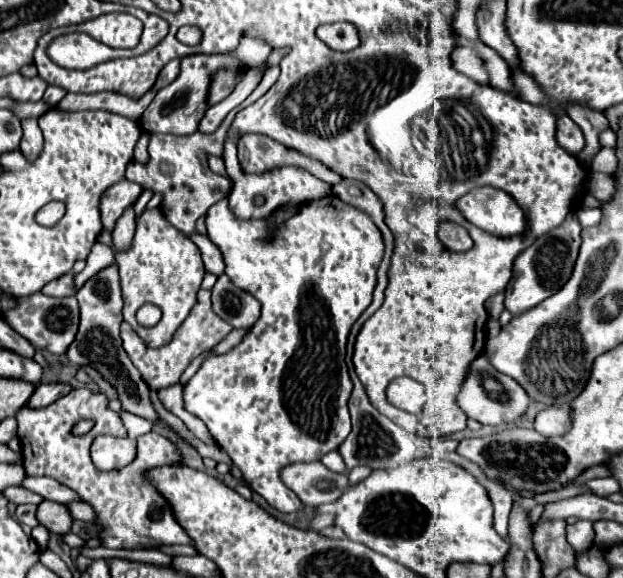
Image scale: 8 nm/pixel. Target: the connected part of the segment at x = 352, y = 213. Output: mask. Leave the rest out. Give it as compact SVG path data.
M327 193L325 197L321 199L315 199L315 201L309 201L309 203L303 203L297 207L297 213L289 219L285 219L283 223L279 223L277 229L271 229L269 227L269 219L237 219L233 215L233 211L229 209L229 201L227 199L221 199L219 203L215 203L207 215L205 215L205 225L207 225L207 237L219 247L221 255L223 255L223 261L225 261L225 275L231 279L231 283L235 287L241 287L243 291L251 293L255 299L259 299L261 303L261 321L257 321L251 331L241 339L239 345L235 345L229 353L225 355L209 355L199 371L189 379L189 383L185 385L183 389L183 399L185 399L185 409L191 411L193 415L197 415L205 425L207 429L211 431L213 439L219 443L219 447L223 451L227 451L227 455L233 459L233 463L237 465L237 469L241 471L243 479L257 491L261 493L269 505L273 505L275 509L283 511L283 513L293 513L293 511L299 511L303 509L303 503L299 501L299 497L285 487L285 483L281 481L279 477L279 469L285 467L285 465L291 465L291 463L297 463L297 461L315 461L317 459L317 453L319 457L323 457L327 451L333 451L337 449L345 437L349 435L351 431L351 421L349 421L349 409L347 409L347 401L349 401L349 395L351 395L351 389L353 389L353 383L349 379L349 373L347 373L347 365L345 365L345 343L347 343L347 335L353 327L353 323L359 319L359 315L371 305L371 299L373 299L373 289L375 289L375 273L377 273L377 267L379 267L379 261L383 257L383 239L381 239L381 233L379 229L373 225L371 217L365 215L363 211L343 203L337 195L333 193Z

